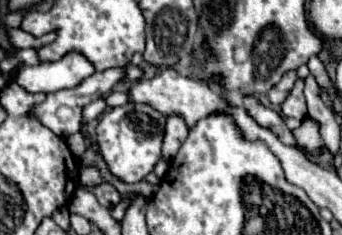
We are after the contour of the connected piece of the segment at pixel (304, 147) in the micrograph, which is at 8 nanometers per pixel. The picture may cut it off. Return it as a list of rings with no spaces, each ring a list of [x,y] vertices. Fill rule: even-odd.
[[[306,116],[302,124],[292,130],[292,136],[296,140],[296,146],[306,156],[320,156],[324,152],[324,140],[320,136],[320,126],[310,116]]]

